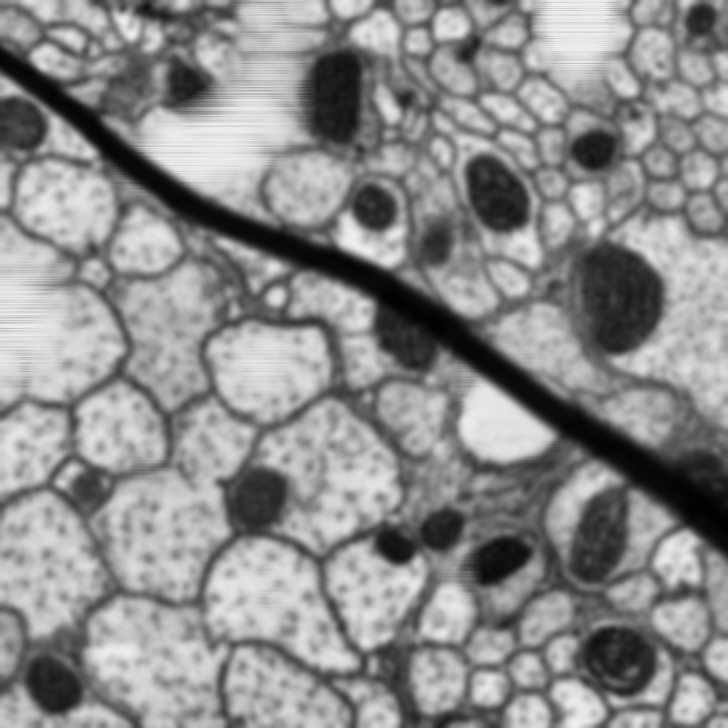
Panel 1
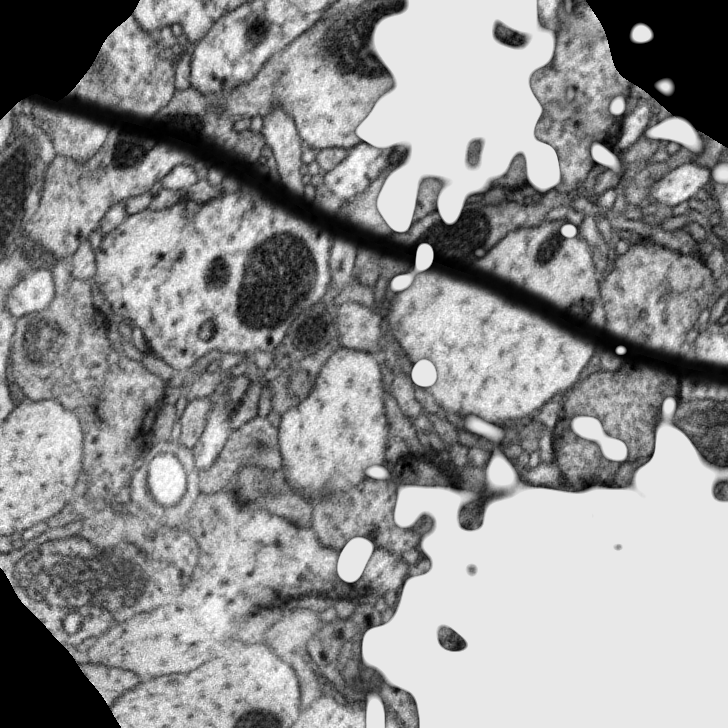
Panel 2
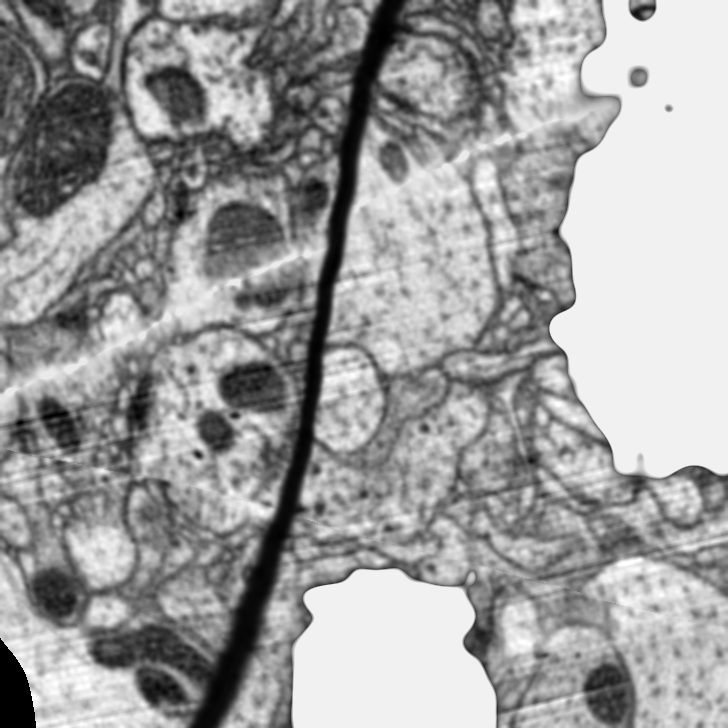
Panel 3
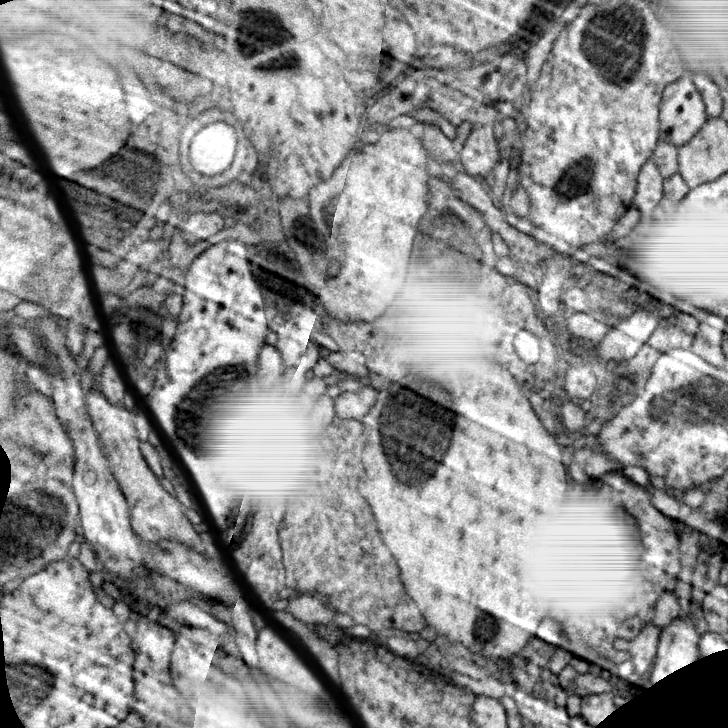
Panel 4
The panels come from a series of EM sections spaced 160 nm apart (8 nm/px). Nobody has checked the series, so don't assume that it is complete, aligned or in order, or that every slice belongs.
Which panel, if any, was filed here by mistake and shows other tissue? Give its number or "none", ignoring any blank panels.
1

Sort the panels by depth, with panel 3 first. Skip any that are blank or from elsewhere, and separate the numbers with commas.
3, 2, 4

